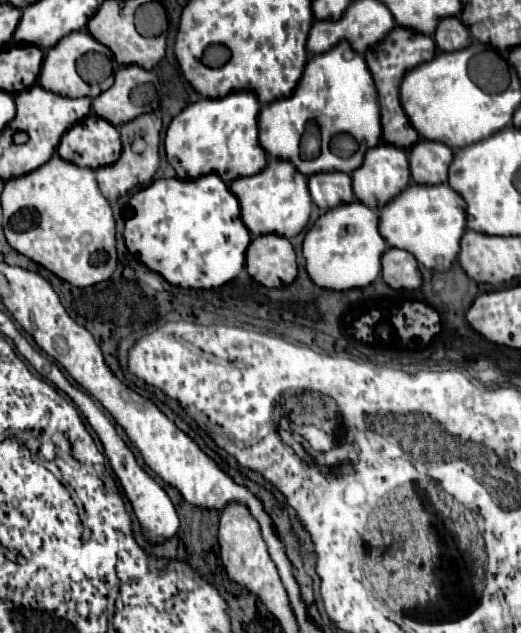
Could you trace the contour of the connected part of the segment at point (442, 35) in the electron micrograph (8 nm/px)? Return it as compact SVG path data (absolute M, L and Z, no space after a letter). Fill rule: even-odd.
M446 17L438 23L434 41L440 51L456 51L470 45L470 31L458 17Z

